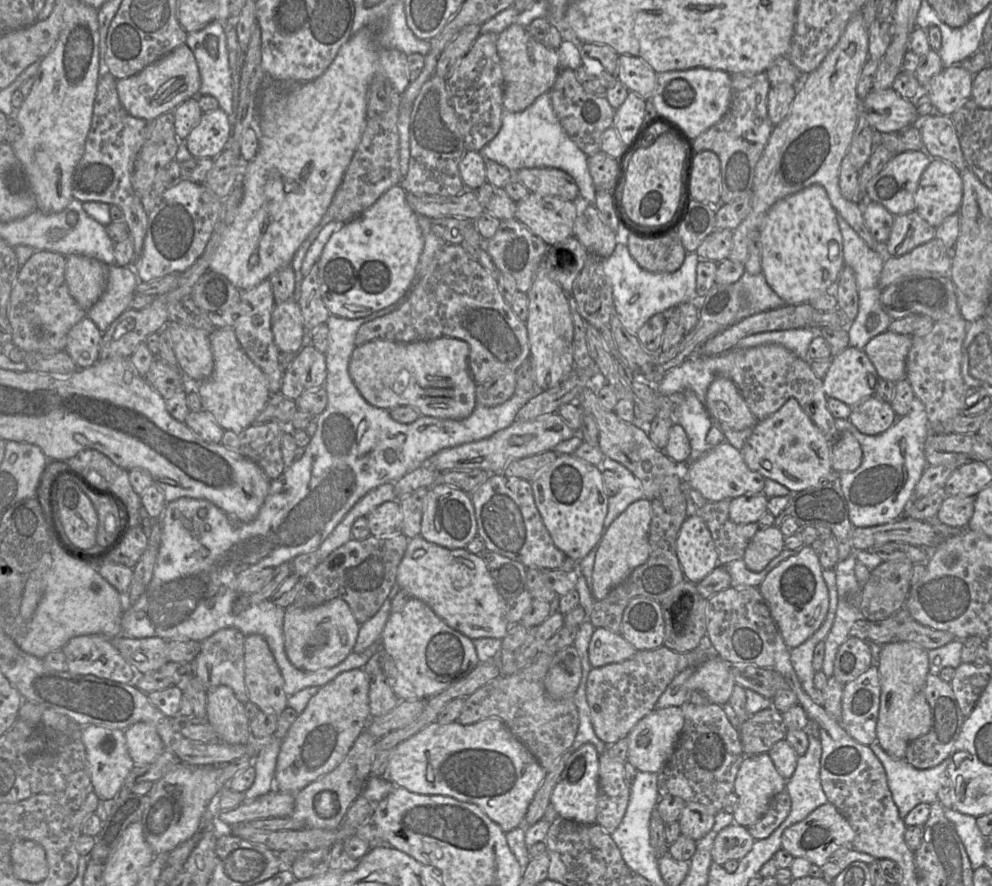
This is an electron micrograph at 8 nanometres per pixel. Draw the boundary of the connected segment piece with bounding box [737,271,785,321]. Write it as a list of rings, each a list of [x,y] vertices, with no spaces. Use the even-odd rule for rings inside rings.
[[[745,271],[738,281],[744,288],[744,305],[737,313],[737,321],[785,305],[768,285],[763,273],[752,275]]]

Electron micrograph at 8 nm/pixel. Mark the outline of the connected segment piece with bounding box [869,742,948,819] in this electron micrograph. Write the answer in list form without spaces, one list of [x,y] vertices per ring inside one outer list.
[[[878,742],[872,743],[869,747],[886,771],[892,798],[902,819],[918,804],[932,805],[938,801],[940,776],[947,770],[948,759],[934,768],[920,770],[914,768],[905,759],[892,757]]]

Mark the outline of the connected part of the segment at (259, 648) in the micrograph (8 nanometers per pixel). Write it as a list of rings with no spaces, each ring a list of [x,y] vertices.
[[[259,634],[245,636],[244,682],[249,701],[260,711],[279,715],[288,706],[280,670],[266,640]]]

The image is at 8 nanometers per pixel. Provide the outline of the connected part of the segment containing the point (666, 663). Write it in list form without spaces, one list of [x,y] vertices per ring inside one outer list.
[[[662,645],[653,650],[637,650],[623,662],[592,667],[587,676],[586,698],[596,736],[608,746],[626,737],[639,720],[656,709],[659,697],[678,673],[713,656],[717,656],[713,646],[678,653]]]

